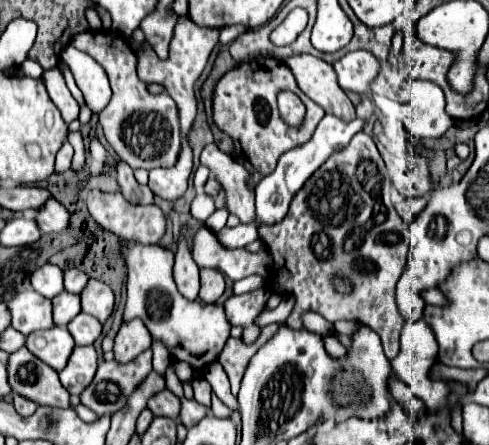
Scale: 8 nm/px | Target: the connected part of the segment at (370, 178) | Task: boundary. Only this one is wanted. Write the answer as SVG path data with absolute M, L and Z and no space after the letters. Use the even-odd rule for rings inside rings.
M360 133L354 135L348 147L344 147L340 153L334 153L296 193L292 199L292 205L288 209L288 215L284 221L278 221L276 225L258 225L260 239L266 243L268 253L274 259L272 275L270 275L270 287L282 295L294 295L296 303L290 313L290 317L284 321L290 329L304 329L302 315L306 311L320 313L326 321L336 323L342 319L348 321L360 321L374 329L382 337L384 353L388 359L394 359L400 351L400 333L406 325L406 321L400 317L400 309L396 305L396 281L400 279L400 273L404 271L408 249L410 249L410 237L408 237L408 225L398 217L398 211L392 205L390 199L390 185L388 185L388 171L386 165L372 141L372 137ZM342 271L352 283L354 291L350 295L340 295L332 289L330 277L332 273Z

